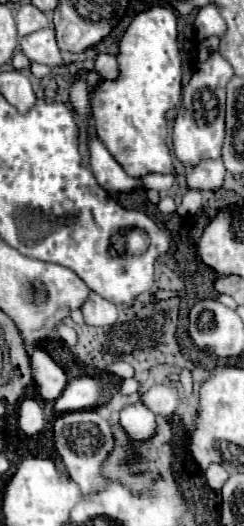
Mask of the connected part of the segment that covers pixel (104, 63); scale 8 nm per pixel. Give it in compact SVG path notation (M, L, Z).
M97 54L95 62L93 62L93 70L101 76L101 78L117 78L119 70L117 70L117 62L115 62L115 56L109 56L109 54Z

